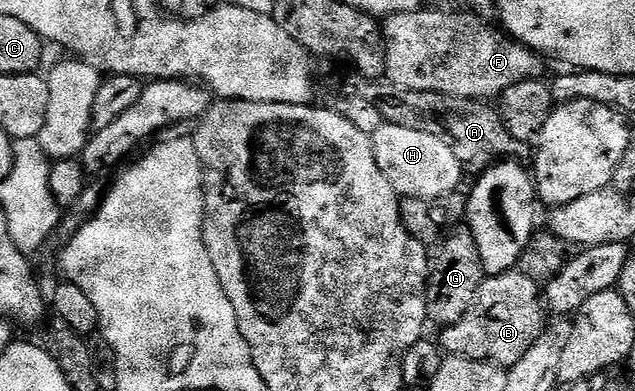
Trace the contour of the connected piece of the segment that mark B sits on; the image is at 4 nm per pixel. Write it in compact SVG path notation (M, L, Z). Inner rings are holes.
M507 272L483 281L474 306L456 324L441 331L440 345L447 355L471 358L481 362L497 362L503 368L515 366L536 344L548 325L548 311L539 283L521 272Z

